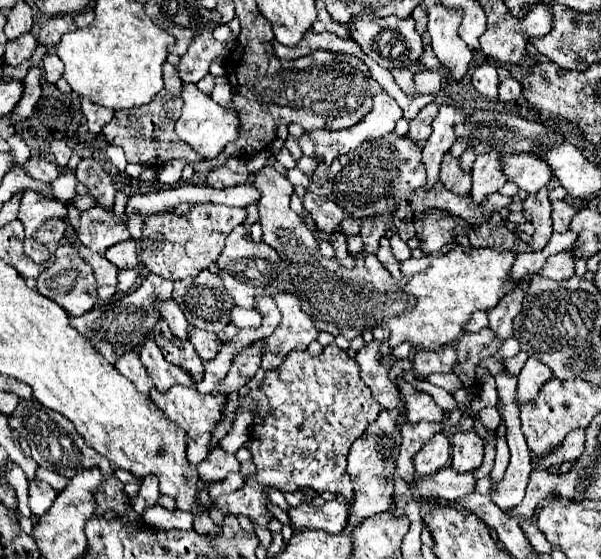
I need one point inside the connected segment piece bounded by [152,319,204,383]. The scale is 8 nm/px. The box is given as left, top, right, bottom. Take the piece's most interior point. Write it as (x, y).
(181, 352)

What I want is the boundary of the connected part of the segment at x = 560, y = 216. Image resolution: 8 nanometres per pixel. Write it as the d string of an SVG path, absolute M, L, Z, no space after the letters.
M552 201L552 225L554 231L562 233L568 231L568 223L572 219L572 215L578 211L578 207L570 207L564 201Z

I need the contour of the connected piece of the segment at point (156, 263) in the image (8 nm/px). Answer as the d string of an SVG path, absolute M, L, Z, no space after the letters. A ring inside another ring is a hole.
M202 203L194 205L188 213L160 213L148 215L140 237L140 261L150 271L164 279L176 281L184 277L196 277L202 269L208 269L220 255L230 231L246 217L246 209Z

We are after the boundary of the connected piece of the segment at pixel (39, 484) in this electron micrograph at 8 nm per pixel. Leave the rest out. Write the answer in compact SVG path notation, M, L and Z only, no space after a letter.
M40 479L30 481L30 511L34 515L38 515L38 517L44 515L56 497L58 497L58 493L48 483L44 483Z

